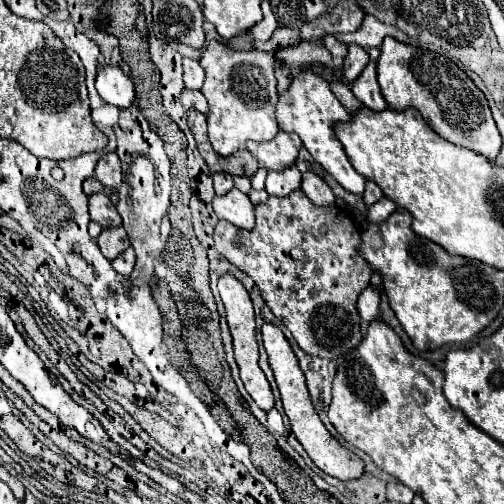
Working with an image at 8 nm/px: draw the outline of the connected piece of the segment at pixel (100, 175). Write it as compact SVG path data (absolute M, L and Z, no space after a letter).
M104 154L98 160L94 176L110 190L118 190L122 184L122 172L120 172L120 158L116 154Z

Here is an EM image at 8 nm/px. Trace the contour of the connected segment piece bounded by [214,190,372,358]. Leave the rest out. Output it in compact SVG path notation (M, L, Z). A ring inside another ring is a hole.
M296 190L286 198L268 196L264 204L256 206L256 226L250 232L238 230L232 224L220 220L214 230L214 246L230 264L238 266L258 284L268 308L292 332L298 346L306 354L338 358L360 344L362 320L356 308L356 300L370 284L372 268L368 268L368 262L364 256L360 256L358 250L360 230L344 212L336 208L336 204L330 204L330 208L320 208L312 204L312 200L308 200L302 190Z

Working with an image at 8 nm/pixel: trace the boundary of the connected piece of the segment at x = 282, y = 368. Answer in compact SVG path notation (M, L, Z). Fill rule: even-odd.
M264 324L262 326L262 342L264 348L268 352L268 364L274 372L276 384L280 388L280 396L282 396L282 404L284 404L284 412L290 420L292 432L298 438L298 442L304 446L304 450L308 452L308 456L312 458L312 462L326 474L340 478L340 480L354 480L360 478L364 474L364 462L360 456L356 456L354 452L350 452L348 448L344 448L322 424L322 420L318 418L316 410L312 408L312 398L308 396L308 386L304 384L304 372L298 366L296 354L292 352L286 336L282 334L280 328L272 326L272 324Z

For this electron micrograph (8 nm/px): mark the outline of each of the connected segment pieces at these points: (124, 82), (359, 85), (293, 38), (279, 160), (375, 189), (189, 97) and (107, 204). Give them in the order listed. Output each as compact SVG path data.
M98 66L96 90L104 102L118 108L128 108L134 102L134 82L116 66Z
M370 62L360 78L352 84L354 96L370 110L386 110L388 104L380 92L380 86L376 82L376 62Z
M278 27L270 40L266 42L258 42L258 40L254 40L252 44L254 44L254 48L256 48L256 50L273 53L281 49L283 46L296 45L300 41L301 39L298 29Z
M278 132L278 136L270 142L248 140L246 148L260 162L260 166L264 166L268 170L282 172L286 166L296 162L296 156L302 148L302 140L296 134Z
M368 182L366 184L366 190L364 190L364 194L362 194L362 198L364 198L364 202L368 204L368 206L372 206L378 198L382 198L384 196L384 192L380 190L380 186L376 184L376 182Z
M182 90L182 94L180 94L180 102L184 104L184 108L188 108L188 110L198 110L198 112L202 112L202 114L206 114L208 112L208 104L206 104L206 100L204 100L204 94L200 92L200 90Z
M92 194L88 208L90 208L90 220L98 222L102 228L122 226L122 218L116 206L110 202L108 194Z

